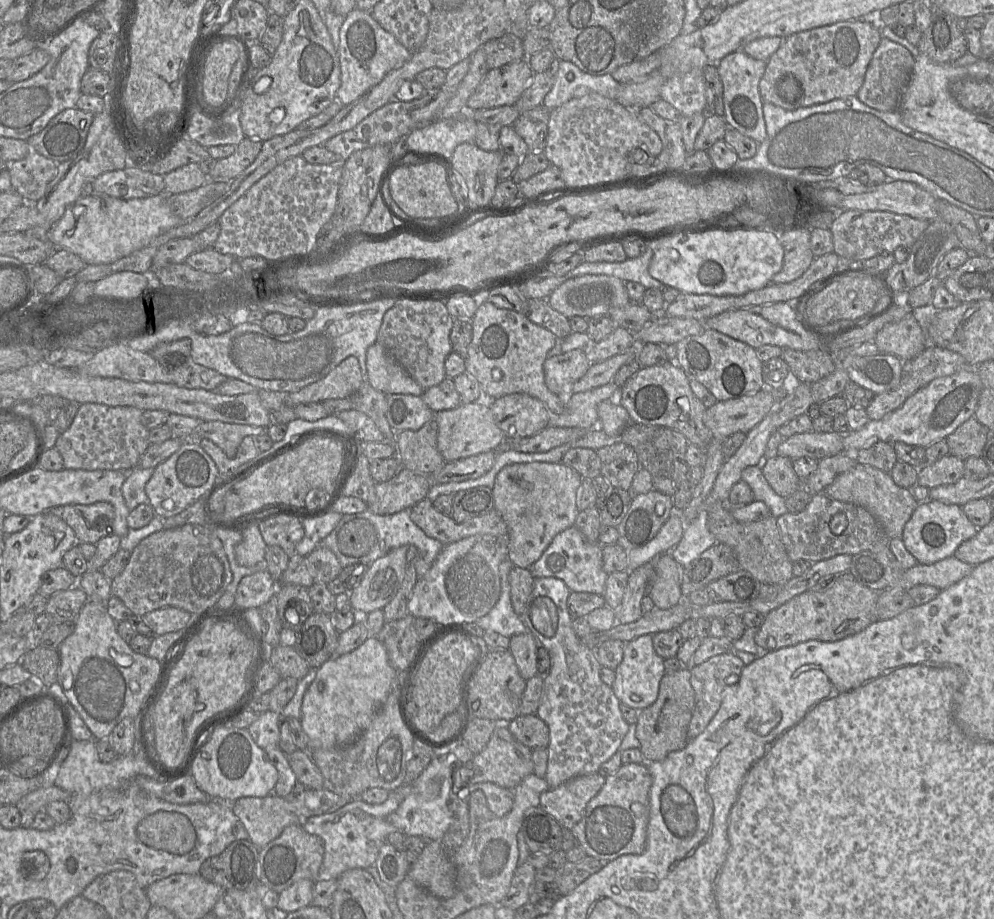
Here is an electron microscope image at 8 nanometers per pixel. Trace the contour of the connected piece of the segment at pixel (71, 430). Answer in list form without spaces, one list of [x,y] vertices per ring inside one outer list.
[[[80,404],[72,424],[59,435],[55,444],[55,448],[62,455],[64,468],[89,471],[132,470],[150,445],[150,430],[141,422],[142,412],[131,406]]]

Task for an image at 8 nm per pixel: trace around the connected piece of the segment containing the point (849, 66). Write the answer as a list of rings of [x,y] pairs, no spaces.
[[[868,17],[839,21],[781,38],[780,47],[766,62],[759,92],[763,102],[795,110],[855,96],[882,35],[875,17]]]

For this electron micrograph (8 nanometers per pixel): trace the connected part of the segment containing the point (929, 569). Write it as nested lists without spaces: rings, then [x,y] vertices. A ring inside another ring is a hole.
[[[954,556],[933,564],[918,563],[903,572],[897,587],[910,589],[915,585],[925,584],[944,590],[969,575],[973,567]]]

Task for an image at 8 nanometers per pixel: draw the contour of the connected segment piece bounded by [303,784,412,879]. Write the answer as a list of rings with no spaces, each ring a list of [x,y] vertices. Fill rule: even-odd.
[[[403,784],[389,791],[387,800],[381,804],[370,804],[356,798],[332,813],[311,816],[303,820],[304,830],[309,834],[319,836],[324,842],[324,856],[319,879],[338,879],[349,869],[366,869],[375,865],[380,848],[387,843],[387,836],[398,830],[389,821],[389,815],[396,811],[411,791],[412,784]]]

